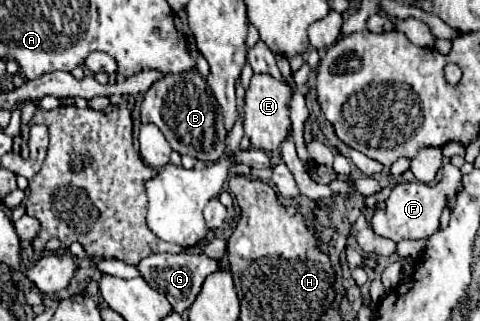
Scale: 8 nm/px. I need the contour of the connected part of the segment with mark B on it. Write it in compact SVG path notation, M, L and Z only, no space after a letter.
M197 71L165 75L147 93L141 105L141 121L155 123L171 147L181 155L193 155L199 161L217 161L225 153L225 127L221 109L211 87Z

